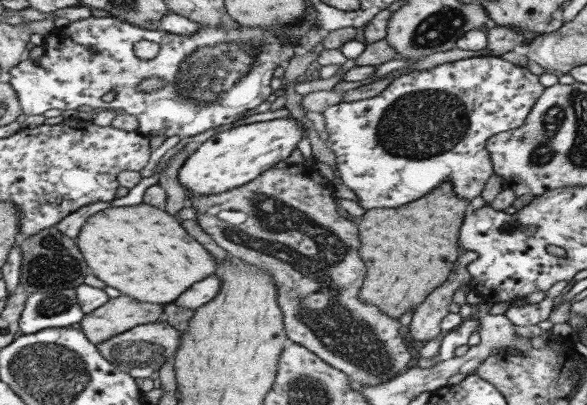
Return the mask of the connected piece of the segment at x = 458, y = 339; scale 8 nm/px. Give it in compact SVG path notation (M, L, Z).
M478 320L462 321L457 328L447 332L447 334L442 337L438 354L434 356L432 360L428 358L415 357L412 365L416 368L430 368L430 366L434 366L437 363L455 358L455 356L452 355L453 351L459 346L466 345L469 340L470 333L478 330L480 330Z

